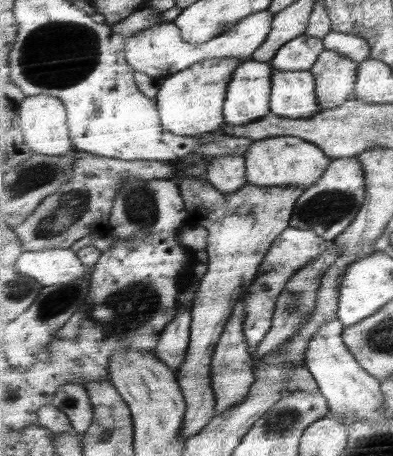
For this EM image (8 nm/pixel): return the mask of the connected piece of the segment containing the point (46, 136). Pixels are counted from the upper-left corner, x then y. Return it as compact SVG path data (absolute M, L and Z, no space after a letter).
M52 95L26 96L21 102L22 130L25 133L27 144L44 155L66 155L74 149L76 145L71 136L69 123L69 109L65 101Z

